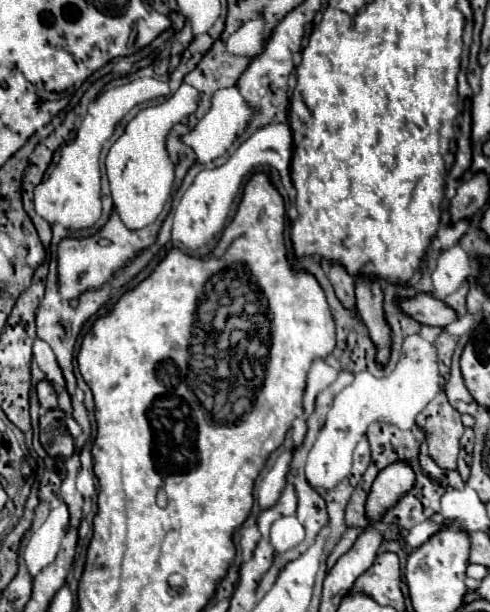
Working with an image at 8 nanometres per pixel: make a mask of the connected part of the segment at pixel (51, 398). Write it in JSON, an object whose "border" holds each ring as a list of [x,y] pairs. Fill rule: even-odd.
{"border":[[[47,379],[37,383],[37,395],[39,395],[39,401],[41,401],[43,407],[47,407],[47,409],[55,409],[57,407],[57,393],[55,393],[53,385]]]}

